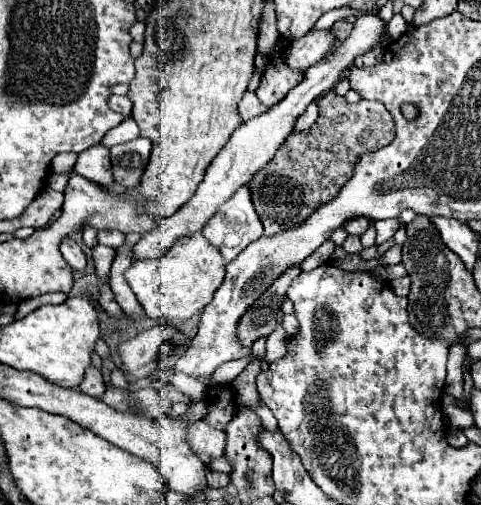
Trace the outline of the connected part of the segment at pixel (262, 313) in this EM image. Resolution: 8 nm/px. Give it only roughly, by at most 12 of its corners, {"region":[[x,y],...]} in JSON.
{"region":[[300,269],[286,271],[246,309],[238,339],[252,347],[274,331],[276,313]]}

